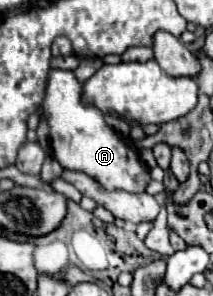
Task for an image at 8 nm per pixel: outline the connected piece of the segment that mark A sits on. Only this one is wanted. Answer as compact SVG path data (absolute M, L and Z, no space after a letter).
M49 71L43 97L43 115L51 129L49 135L53 157L61 163L61 167L87 173L107 191L143 193L147 189L151 175L149 169L139 161L139 153L123 139L119 139L119 135L111 127L107 127L103 113L97 107L81 103L81 85L71 71Z

